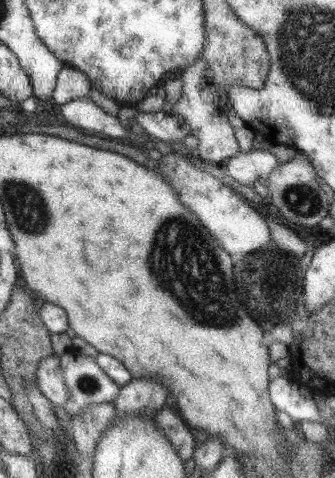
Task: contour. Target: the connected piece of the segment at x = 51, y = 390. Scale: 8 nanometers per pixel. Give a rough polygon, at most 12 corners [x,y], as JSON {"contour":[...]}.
{"contour":[[59,357],[41,362],[36,384],[52,404],[70,398]]}

